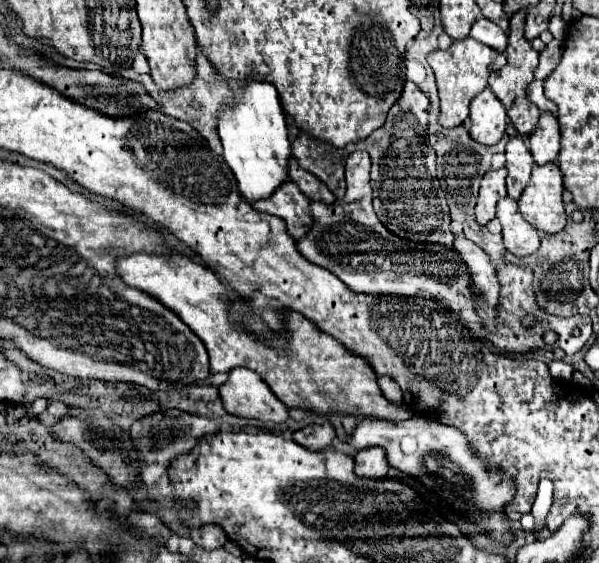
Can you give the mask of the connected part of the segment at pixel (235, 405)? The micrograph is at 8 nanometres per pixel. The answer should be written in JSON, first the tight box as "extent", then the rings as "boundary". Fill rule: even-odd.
{"extent":[218,369,288,423],"boundary":[[[232,369],[228,373],[228,381],[224,385],[218,387],[220,389],[220,399],[224,403],[224,409],[228,413],[234,413],[238,417],[254,417],[254,419],[262,419],[262,421],[272,421],[272,423],[280,423],[288,419],[288,409],[282,401],[276,399],[276,395],[270,391],[270,387],[264,385],[262,377],[256,371],[250,369]]]}

